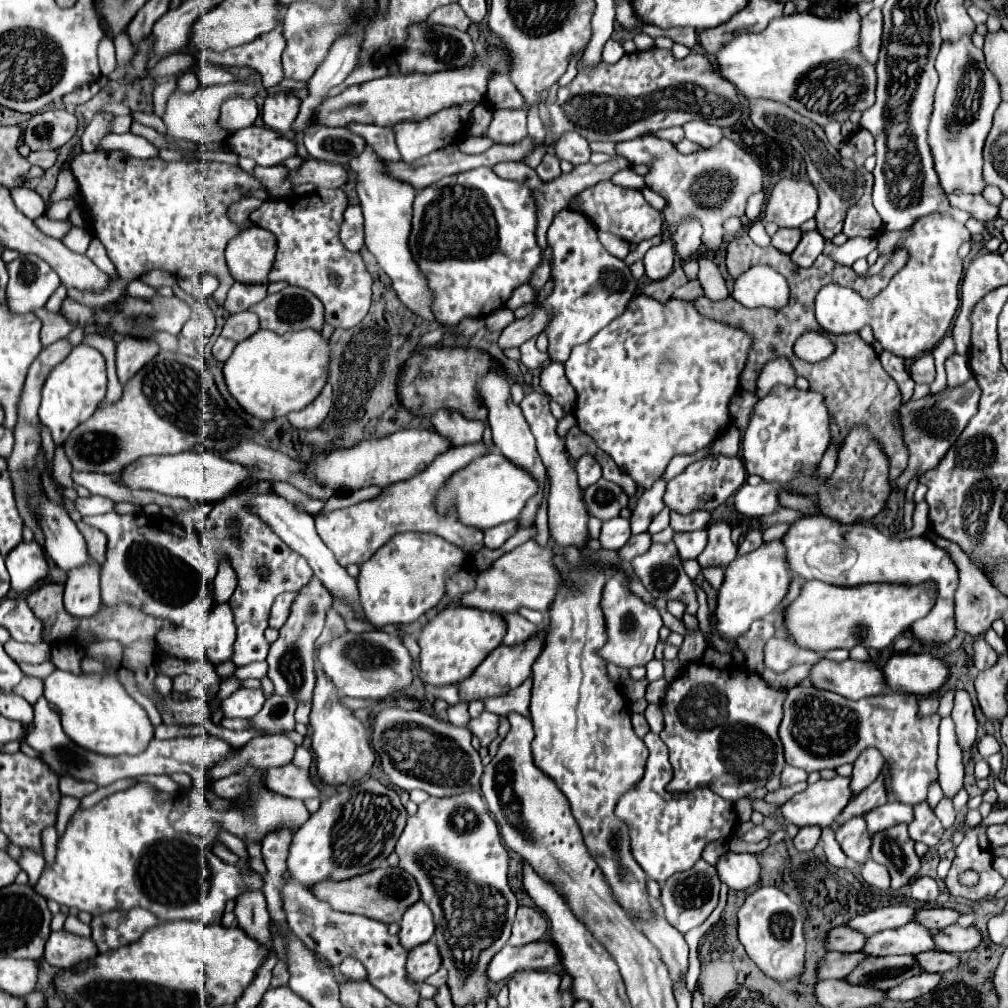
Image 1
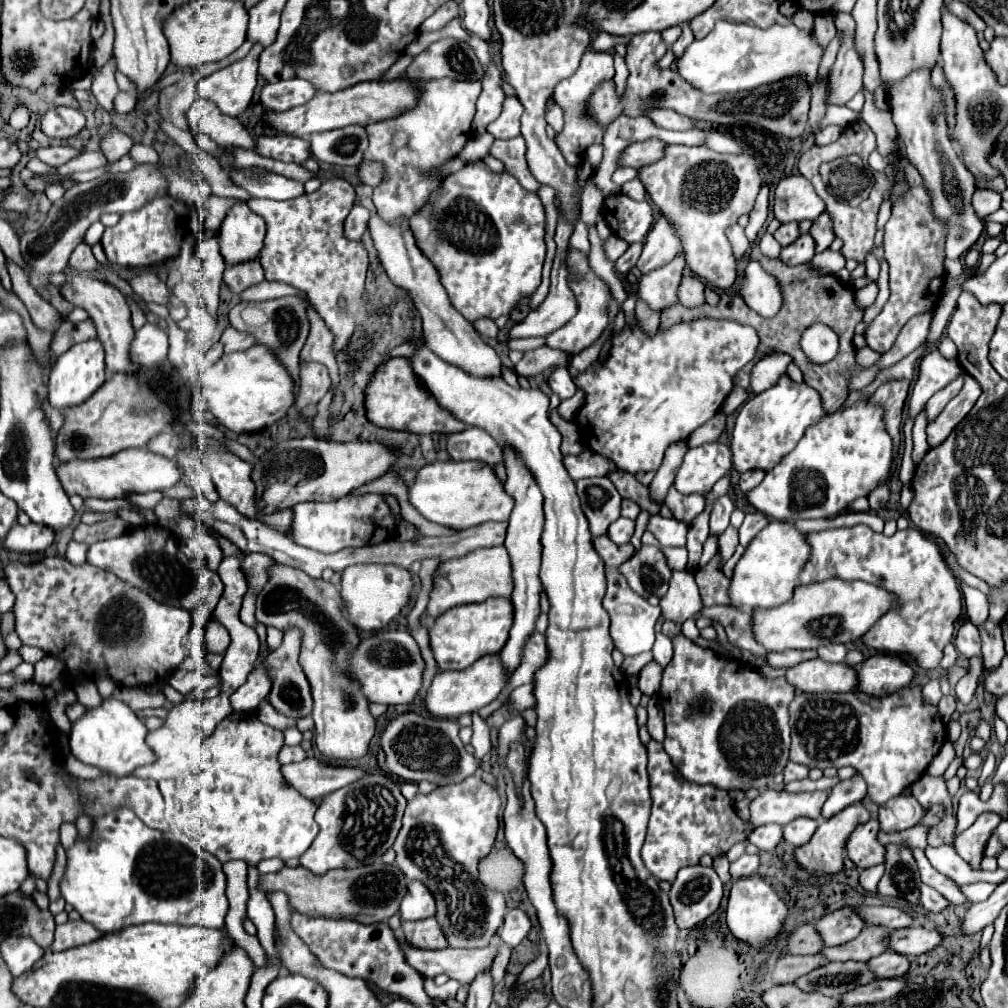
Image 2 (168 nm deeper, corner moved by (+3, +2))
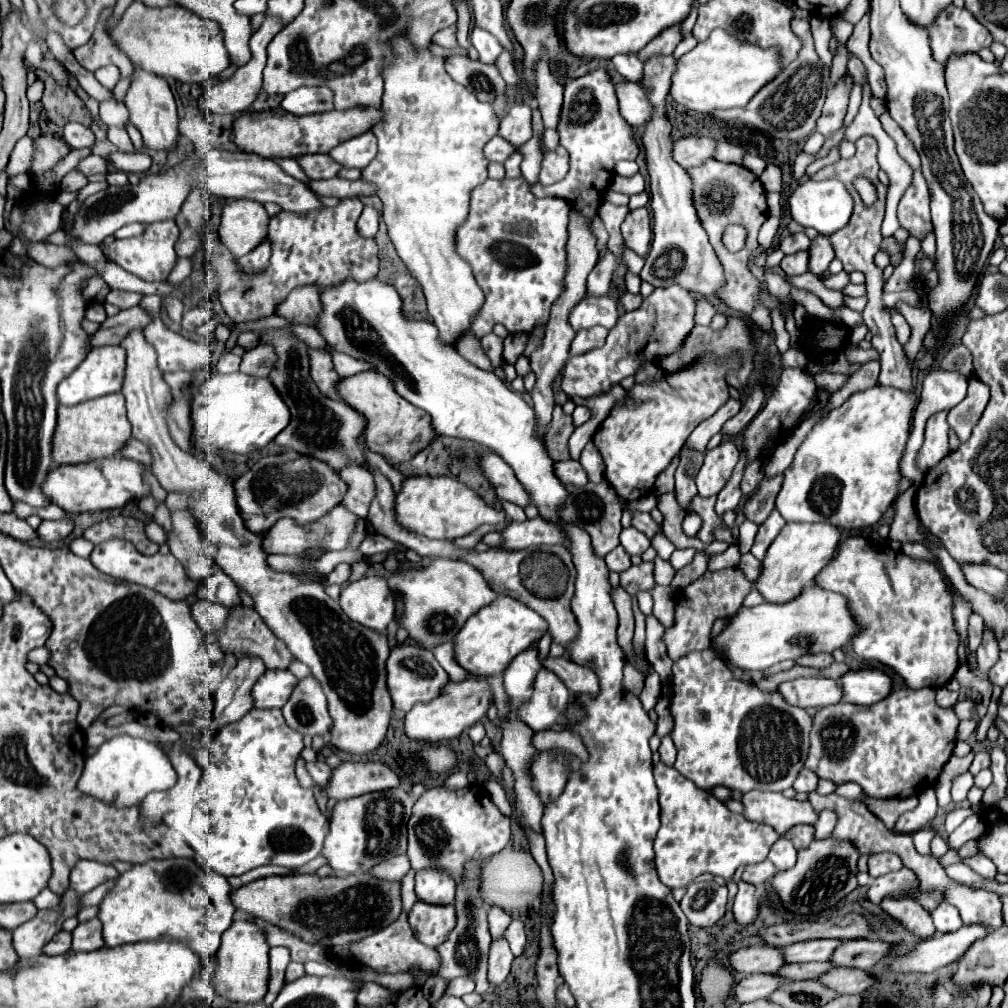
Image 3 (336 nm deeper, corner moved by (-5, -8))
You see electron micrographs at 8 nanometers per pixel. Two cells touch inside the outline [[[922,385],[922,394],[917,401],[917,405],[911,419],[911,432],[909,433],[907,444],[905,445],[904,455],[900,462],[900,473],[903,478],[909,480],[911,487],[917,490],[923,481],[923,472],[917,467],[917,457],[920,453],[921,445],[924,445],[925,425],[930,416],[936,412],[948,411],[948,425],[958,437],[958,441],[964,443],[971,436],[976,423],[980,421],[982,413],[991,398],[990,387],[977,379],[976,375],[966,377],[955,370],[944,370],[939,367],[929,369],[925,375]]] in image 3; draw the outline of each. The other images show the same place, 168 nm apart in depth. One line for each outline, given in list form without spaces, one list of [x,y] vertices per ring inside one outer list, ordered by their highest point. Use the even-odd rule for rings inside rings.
[[[939,367],[929,369],[928,374],[925,375],[922,385],[922,394],[917,401],[917,405],[913,412],[911,419],[911,432],[909,433],[907,444],[905,445],[904,455],[900,462],[900,473],[903,478],[909,480],[911,487],[917,490],[923,481],[923,472],[917,467],[917,457],[920,453],[921,445],[924,445],[925,439],[925,425],[928,423],[930,416],[936,415],[936,412],[950,411],[959,402],[964,400],[968,391],[969,380],[968,377],[955,372],[955,370],[944,370]]]
[[[976,375],[969,376],[968,380],[969,386],[964,400],[948,411],[947,417],[949,429],[956,433],[961,443],[971,436],[991,398],[990,387],[977,379]]]

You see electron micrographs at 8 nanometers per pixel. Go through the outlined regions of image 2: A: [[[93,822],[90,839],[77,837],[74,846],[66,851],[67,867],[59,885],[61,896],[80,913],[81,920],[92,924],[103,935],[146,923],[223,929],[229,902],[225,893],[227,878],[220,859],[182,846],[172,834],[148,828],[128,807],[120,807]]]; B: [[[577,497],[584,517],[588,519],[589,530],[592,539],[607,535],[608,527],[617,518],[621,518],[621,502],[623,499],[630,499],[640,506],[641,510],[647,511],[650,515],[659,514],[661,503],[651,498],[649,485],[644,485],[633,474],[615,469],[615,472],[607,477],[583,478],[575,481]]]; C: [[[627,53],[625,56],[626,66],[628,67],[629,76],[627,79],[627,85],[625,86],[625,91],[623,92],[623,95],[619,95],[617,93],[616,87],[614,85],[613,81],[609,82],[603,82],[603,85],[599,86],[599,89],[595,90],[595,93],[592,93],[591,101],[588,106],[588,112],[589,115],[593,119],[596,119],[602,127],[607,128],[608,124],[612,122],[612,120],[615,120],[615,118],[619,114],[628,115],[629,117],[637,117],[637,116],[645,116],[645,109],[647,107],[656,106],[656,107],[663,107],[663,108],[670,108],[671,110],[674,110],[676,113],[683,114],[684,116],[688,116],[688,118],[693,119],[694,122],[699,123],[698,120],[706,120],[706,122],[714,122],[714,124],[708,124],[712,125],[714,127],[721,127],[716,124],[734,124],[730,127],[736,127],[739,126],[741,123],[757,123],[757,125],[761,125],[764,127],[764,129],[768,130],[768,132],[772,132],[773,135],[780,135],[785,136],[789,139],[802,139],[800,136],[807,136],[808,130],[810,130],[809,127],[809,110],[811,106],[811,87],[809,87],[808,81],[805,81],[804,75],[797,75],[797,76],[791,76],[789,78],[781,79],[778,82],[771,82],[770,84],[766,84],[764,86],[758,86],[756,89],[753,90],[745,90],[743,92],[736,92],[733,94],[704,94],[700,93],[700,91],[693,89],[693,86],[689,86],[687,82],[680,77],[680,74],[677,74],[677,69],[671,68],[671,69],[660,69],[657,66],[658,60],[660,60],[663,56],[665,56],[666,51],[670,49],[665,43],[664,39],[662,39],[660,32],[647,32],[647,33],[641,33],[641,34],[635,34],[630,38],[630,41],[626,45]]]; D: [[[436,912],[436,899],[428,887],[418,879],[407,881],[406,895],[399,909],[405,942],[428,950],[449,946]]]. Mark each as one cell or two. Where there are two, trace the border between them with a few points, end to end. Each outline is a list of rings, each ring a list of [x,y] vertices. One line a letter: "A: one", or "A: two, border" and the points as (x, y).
A: one
B: two, border (606, 477), (612, 482), (623, 498)
C: one
D: two, border (434, 916), (418, 919), (403, 921)

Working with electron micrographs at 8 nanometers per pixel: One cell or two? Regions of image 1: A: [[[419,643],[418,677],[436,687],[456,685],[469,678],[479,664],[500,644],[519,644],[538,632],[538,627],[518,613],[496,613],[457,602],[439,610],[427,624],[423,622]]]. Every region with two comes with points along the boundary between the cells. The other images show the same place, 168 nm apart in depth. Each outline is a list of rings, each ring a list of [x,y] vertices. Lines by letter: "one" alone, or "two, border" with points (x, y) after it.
A: two, border (501, 613), (500, 616), (506, 625), (502, 642)

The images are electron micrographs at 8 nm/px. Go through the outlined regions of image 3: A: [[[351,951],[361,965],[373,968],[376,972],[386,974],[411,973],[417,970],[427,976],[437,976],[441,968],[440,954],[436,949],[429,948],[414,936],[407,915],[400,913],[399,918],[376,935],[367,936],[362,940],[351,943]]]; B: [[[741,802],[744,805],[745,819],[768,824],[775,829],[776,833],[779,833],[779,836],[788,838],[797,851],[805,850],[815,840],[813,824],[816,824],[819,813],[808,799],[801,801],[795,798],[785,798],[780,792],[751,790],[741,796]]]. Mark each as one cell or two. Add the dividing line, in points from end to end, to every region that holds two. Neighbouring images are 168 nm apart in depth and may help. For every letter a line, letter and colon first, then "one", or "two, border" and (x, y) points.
A: one
B: two, border (812, 825), (807, 823), (794, 825), (785, 836)

